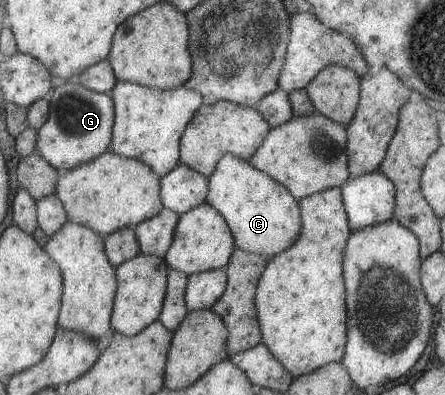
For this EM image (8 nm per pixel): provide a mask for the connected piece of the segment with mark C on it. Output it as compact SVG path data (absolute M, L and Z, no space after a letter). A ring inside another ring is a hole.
M228 153L216 164L216 170L209 175L208 205L212 205L228 223L237 249L262 255L268 259L289 248L300 233L300 206L289 191L263 171L252 167L248 161Z

